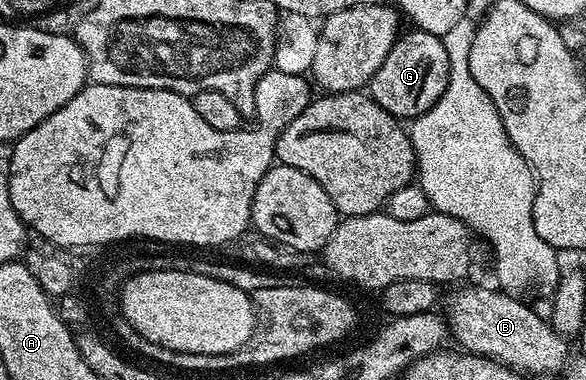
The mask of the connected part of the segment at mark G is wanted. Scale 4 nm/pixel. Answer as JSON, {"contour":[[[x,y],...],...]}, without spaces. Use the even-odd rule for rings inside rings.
{"contour":[[[418,28],[402,33],[368,83],[372,99],[400,120],[413,120],[440,99],[448,84],[449,58],[442,37]]]}

